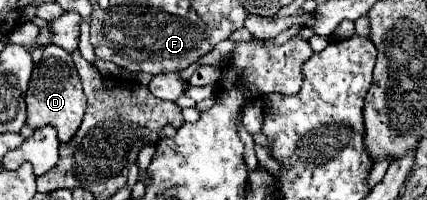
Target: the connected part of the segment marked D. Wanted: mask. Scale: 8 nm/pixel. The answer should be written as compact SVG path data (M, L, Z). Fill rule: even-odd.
M48 45L44 49L44 55L36 63L36 67L32 71L32 79L28 83L26 105L28 105L28 121L26 123L32 129L38 129L38 127L50 123L56 127L58 139L62 143L70 141L72 135L78 131L82 117L84 117L84 109L86 109L86 95L82 91L82 81L74 67L72 55L66 53L62 47Z

